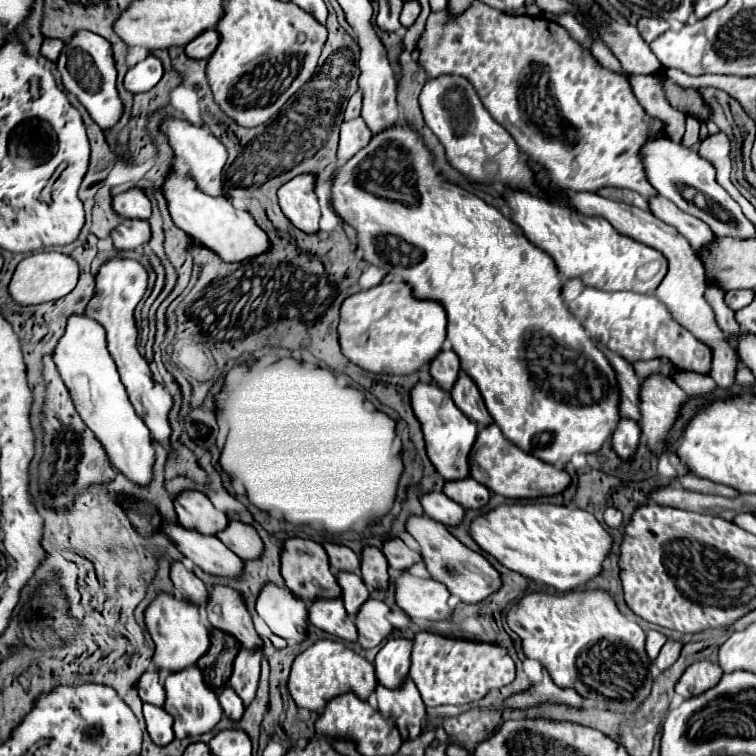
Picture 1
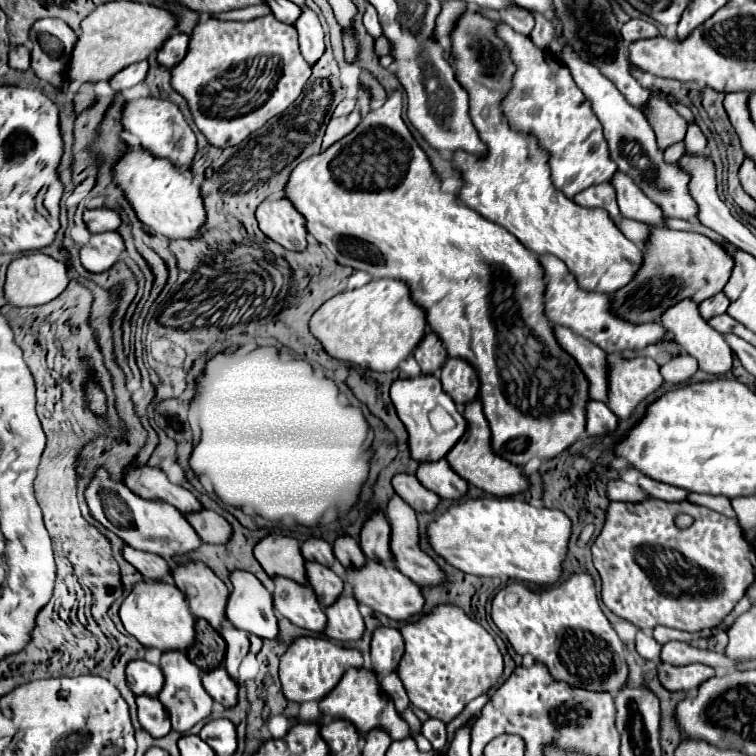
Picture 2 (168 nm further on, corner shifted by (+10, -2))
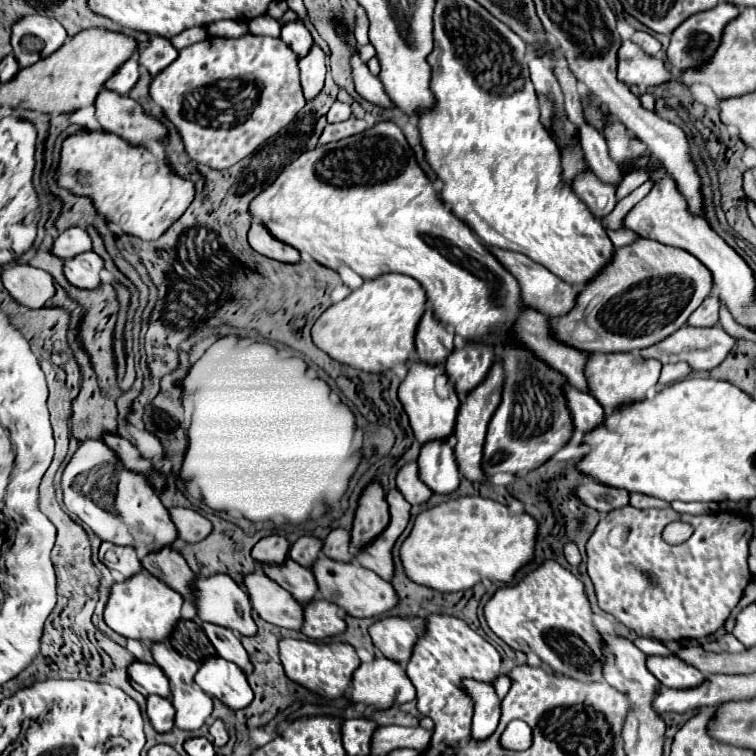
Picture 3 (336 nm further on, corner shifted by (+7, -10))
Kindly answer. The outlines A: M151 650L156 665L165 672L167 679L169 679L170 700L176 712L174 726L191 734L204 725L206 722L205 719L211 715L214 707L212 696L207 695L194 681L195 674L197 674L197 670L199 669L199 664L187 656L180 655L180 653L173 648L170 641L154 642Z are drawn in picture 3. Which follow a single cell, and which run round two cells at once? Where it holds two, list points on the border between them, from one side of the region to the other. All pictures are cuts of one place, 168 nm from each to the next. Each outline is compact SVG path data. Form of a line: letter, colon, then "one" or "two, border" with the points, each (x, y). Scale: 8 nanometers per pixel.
A: one

